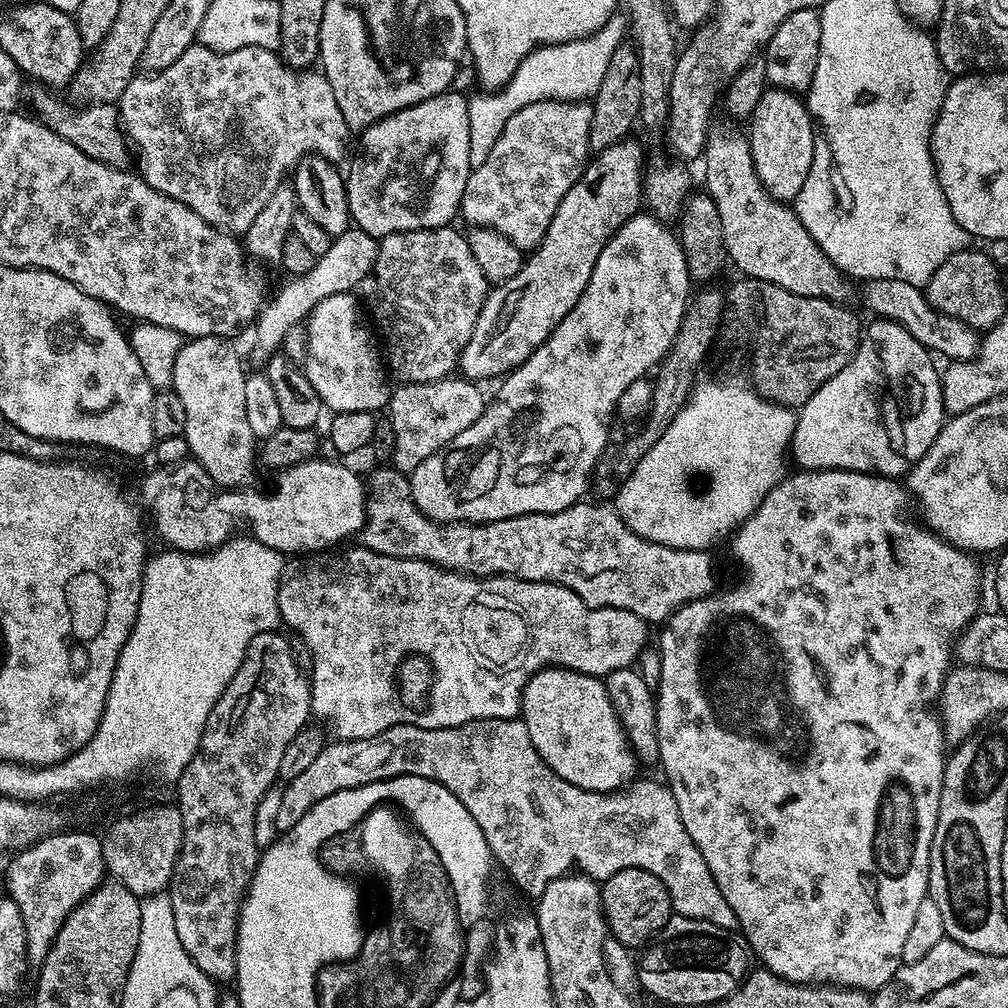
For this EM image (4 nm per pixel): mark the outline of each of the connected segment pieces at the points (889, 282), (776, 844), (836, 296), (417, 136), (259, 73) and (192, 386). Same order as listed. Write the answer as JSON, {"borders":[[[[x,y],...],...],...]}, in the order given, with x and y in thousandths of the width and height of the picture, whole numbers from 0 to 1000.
{"borders":[[[[867,276],[856,279],[857,302],[869,315],[887,317],[903,327],[915,343],[930,354],[938,353],[938,358],[965,357],[972,346],[973,330],[967,325],[958,323],[958,319],[950,319],[950,315],[942,315],[942,312],[935,312],[927,304],[923,304],[918,287],[912,282],[891,280],[891,276]]],[[[790,466],[790,469],[779,471],[777,476],[764,485],[760,494],[734,519],[733,524],[725,529],[726,548],[730,556],[738,560],[738,572],[734,579],[722,583],[719,587],[708,585],[704,590],[691,595],[685,595],[674,605],[668,607],[658,616],[655,627],[655,680],[649,683],[651,691],[651,711],[653,712],[653,740],[655,741],[654,761],[659,761],[661,777],[669,788],[669,796],[673,796],[673,804],[677,808],[677,819],[681,819],[681,827],[688,831],[688,839],[700,851],[700,859],[704,859],[704,867],[708,867],[708,875],[712,875],[712,883],[716,883],[716,891],[724,895],[730,908],[733,924],[742,932],[749,951],[763,964],[772,966],[789,976],[828,976],[831,980],[851,980],[862,986],[880,978],[895,955],[895,938],[903,928],[903,919],[911,899],[921,888],[921,864],[923,863],[923,839],[927,831],[927,823],[931,815],[933,789],[935,788],[935,772],[938,757],[938,739],[937,724],[933,720],[933,711],[927,699],[932,695],[933,686],[942,664],[946,659],[946,640],[948,632],[960,622],[964,614],[973,606],[972,600],[972,560],[964,548],[948,544],[941,536],[936,536],[924,524],[912,515],[904,516],[900,512],[903,489],[892,475],[884,472],[870,472],[863,468],[840,468],[839,466]]],[[[703,126],[702,139],[698,142],[696,160],[700,169],[699,188],[708,196],[712,212],[715,213],[718,246],[722,250],[723,259],[729,261],[739,275],[762,279],[774,283],[785,291],[796,292],[797,295],[814,295],[826,301],[846,301],[848,282],[830,265],[820,252],[808,240],[799,222],[794,218],[789,207],[781,201],[768,197],[760,188],[751,173],[747,162],[747,153],[742,144],[741,134],[730,127]]],[[[442,89],[438,95],[427,97],[423,101],[415,101],[403,109],[395,109],[383,117],[376,119],[374,123],[369,123],[356,132],[357,152],[353,155],[353,160],[343,167],[343,192],[345,193],[345,203],[349,213],[349,222],[358,226],[363,232],[374,236],[380,236],[392,230],[410,230],[420,226],[438,226],[449,221],[448,217],[453,217],[458,200],[458,192],[462,188],[464,174],[467,173],[469,165],[466,161],[466,113],[464,112],[464,95],[461,92],[448,91]]],[[[195,42],[183,51],[181,58],[177,58],[177,62],[165,65],[165,69],[132,75],[125,89],[121,89],[119,94],[117,114],[119,126],[123,128],[133,148],[134,162],[135,159],[139,162],[137,174],[153,188],[192,208],[192,212],[196,212],[196,216],[203,218],[209,226],[217,226],[218,229],[227,232],[241,232],[246,227],[248,220],[252,220],[252,215],[260,209],[260,204],[264,204],[268,192],[272,192],[272,188],[276,188],[276,185],[283,182],[288,168],[297,162],[301,155],[313,153],[330,161],[337,161],[341,150],[345,147],[345,135],[347,136],[343,117],[339,117],[339,109],[335,109],[331,89],[327,89],[327,81],[321,75],[320,70],[292,68],[287,63],[283,63],[271,49],[256,46],[240,46],[240,50],[213,52]]],[[[195,333],[188,336],[173,355],[170,388],[181,395],[185,403],[183,435],[188,440],[189,455],[201,462],[211,481],[222,486],[241,486],[251,479],[256,465],[256,438],[244,416],[244,364],[238,353],[220,333]]]]}

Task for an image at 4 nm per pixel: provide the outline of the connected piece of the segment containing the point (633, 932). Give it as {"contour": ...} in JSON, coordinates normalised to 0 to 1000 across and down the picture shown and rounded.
{"contour":[[[622,861],[613,863],[605,872],[598,874],[595,882],[595,894],[599,900],[599,910],[613,935],[625,942],[635,942],[657,924],[666,909],[667,892],[663,880],[645,863]]]}

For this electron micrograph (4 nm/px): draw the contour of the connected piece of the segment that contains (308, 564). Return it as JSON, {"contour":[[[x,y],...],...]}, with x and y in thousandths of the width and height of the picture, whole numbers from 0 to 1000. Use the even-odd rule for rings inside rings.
{"contour":[[[360,542],[352,543],[353,544],[342,543],[340,546],[308,548],[287,555],[285,559],[283,559],[282,567],[278,570],[278,580],[276,581],[276,605],[278,606],[279,616],[281,616],[283,620],[287,619],[287,621],[290,622],[289,626],[302,634],[304,641],[308,641],[308,649],[310,650],[310,662],[308,664],[308,682],[310,685],[309,709],[313,711],[313,713],[314,710],[315,713],[322,714],[333,734],[365,734],[371,728],[375,728],[387,720],[395,720],[396,718],[410,718],[411,720],[419,720],[420,722],[453,722],[454,720],[465,718],[471,714],[511,714],[516,709],[516,697],[518,696],[518,688],[520,688],[522,677],[526,677],[526,673],[530,669],[537,667],[540,663],[564,663],[570,667],[598,673],[604,671],[609,665],[628,662],[628,660],[632,658],[630,655],[638,649],[639,642],[643,639],[644,616],[637,614],[633,609],[629,609],[620,603],[587,603],[581,597],[577,597],[577,593],[573,593],[573,589],[569,589],[569,585],[565,585],[557,579],[526,577],[525,575],[515,575],[509,571],[463,571],[461,567],[447,567],[446,565],[437,563],[436,560],[428,560],[422,556],[391,554],[383,550],[375,550],[371,546]]]}

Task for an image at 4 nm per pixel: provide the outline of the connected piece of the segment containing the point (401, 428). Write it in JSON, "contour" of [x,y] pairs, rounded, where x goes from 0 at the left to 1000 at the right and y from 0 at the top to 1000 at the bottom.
{"contour":[[[441,375],[418,381],[396,382],[397,386],[388,390],[383,406],[383,414],[390,421],[391,446],[387,453],[388,463],[407,470],[427,450],[438,446],[458,427],[466,427],[470,419],[480,410],[482,393],[476,390],[477,382],[459,375]]]}

